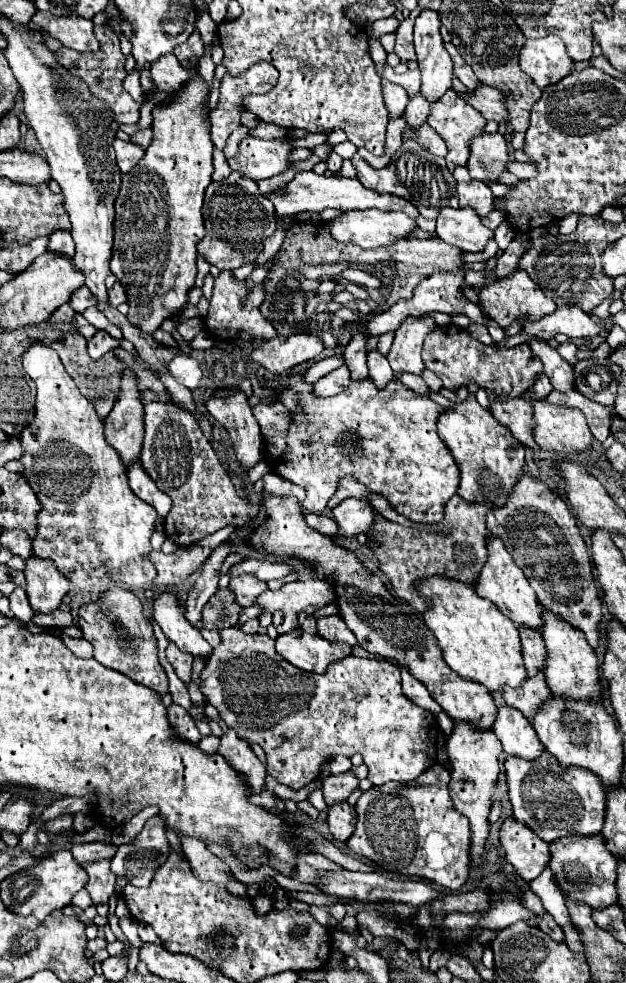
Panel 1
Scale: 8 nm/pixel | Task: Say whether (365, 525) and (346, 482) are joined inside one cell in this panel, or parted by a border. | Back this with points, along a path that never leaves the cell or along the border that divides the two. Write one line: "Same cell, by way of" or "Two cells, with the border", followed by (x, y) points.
Two cells, with the border (332, 510), (339, 503), (341, 503), (341, 501), (344, 501), (349, 497), (356, 497), (357, 499), (368, 500)

